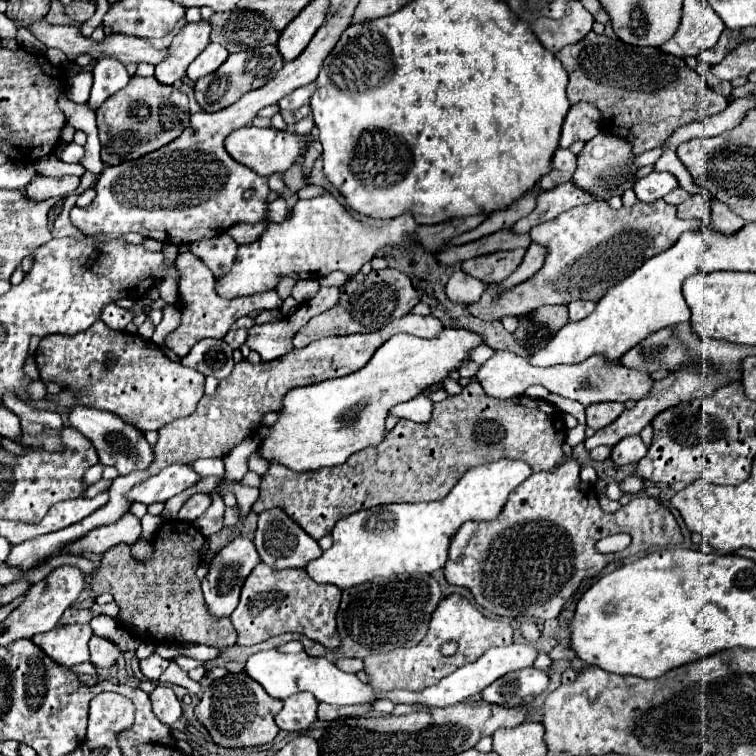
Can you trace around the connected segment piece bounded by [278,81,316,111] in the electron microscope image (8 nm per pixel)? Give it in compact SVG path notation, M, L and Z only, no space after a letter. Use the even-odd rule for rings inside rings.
M316 81L298 87L296 91L292 91L290 95L286 95L286 97L282 97L282 99L278 101L280 109L288 109L288 111L296 111L296 109L300 109L302 105L306 105L306 103L310 101L314 89L316 89Z

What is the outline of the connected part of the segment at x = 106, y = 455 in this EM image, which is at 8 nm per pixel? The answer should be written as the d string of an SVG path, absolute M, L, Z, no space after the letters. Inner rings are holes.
M74 405L70 411L70 423L74 429L78 429L80 433L84 433L92 445L96 447L98 455L102 457L100 461L104 465L112 465L120 471L120 475L128 475L130 471L136 469L146 469L152 459L154 459L154 451L148 445L148 441L144 439L144 433L138 431L136 427L124 423L118 415L112 415L108 411L98 411L98 409L88 409L82 405Z

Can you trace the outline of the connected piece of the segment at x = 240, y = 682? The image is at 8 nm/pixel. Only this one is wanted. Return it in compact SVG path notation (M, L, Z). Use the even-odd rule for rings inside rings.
M228 673L218 681L212 681L202 701L196 705L196 719L208 729L212 741L218 747L254 747L272 743L278 735L278 725L274 723L274 715L284 707L280 699L270 697L260 683L250 679L246 673Z

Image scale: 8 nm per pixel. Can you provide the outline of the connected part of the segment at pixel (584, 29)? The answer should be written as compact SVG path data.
M572 1L570 15L564 15L562 19L540 17L530 23L530 29L548 51L556 53L562 47L584 39L592 31L592 23L594 17L590 15L590 11L586 11L580 1Z

